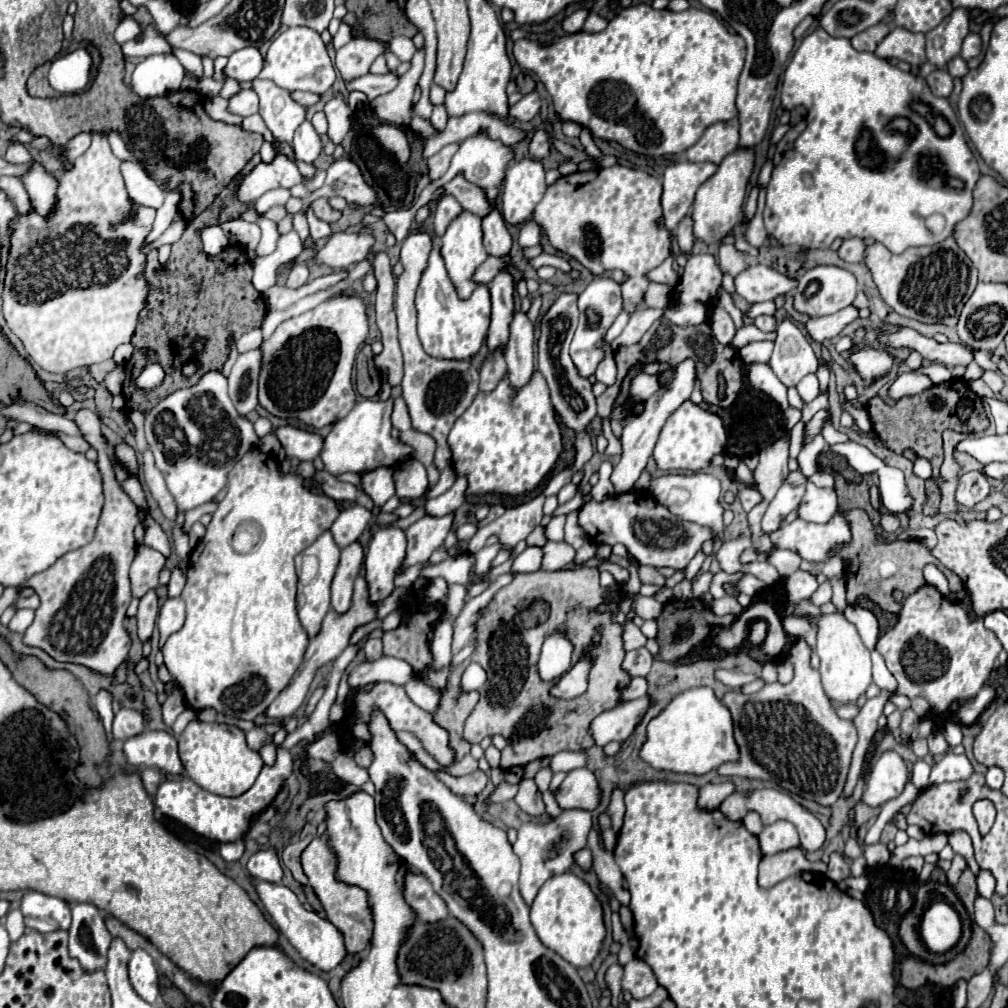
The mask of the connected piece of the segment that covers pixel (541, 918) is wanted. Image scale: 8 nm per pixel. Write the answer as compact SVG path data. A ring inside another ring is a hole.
M570 872L556 874L540 886L530 906L530 922L542 944L554 950L558 956L562 956L576 968L590 966L594 962L594 958L602 948L602 940L606 936L602 906L598 898L582 878Z

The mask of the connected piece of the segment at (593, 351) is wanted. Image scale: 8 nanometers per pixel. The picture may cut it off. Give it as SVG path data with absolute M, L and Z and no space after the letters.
M594 278L586 290L578 296L578 308L580 308L580 324L574 332L574 338L570 342L570 358L582 378L594 376L598 364L604 360L604 334L616 320L616 316L622 312L622 296L620 286L612 278Z

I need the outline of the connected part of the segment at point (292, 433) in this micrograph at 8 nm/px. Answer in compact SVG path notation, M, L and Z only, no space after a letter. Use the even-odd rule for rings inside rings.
M280 426L276 428L276 436L280 440L280 444L284 446L286 454L290 458L298 458L298 460L308 460L312 462L314 458L320 456L322 446L324 446L324 438L316 432L308 432L296 426Z

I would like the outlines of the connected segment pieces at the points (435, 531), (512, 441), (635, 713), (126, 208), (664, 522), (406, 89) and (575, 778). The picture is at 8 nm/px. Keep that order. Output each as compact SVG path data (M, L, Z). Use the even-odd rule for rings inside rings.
M424 516L418 522L414 522L406 530L408 548L406 548L406 556L398 572L404 572L406 568L414 564L428 562L430 554L442 546L450 528L452 528L452 516L442 516L442 518Z
M534 370L530 382L520 390L512 388L506 374L492 392L478 392L466 412L454 422L448 434L448 446L452 450L452 468L456 476L466 476L468 480L466 494L518 496L534 490L542 482L542 478L552 470L564 448L560 426L556 422L556 412L550 400L550 390L542 372Z
M642 696L638 700L618 704L616 708L598 714L590 722L590 734L596 746L606 746L612 740L616 742L626 740L634 732L646 708L648 708L648 696Z
M92 134L90 148L72 162L72 168L54 172L58 180L54 212L40 216L36 210L30 210L26 214L16 214L16 218L8 222L12 236L2 294L4 318L10 330L24 342L30 358L54 374L88 368L94 362L112 358L120 344L130 342L138 314L146 306L148 282L144 278L144 240L152 230L156 210L136 204L128 196L120 164L120 158L110 150L106 134ZM40 288L68 290L54 298L40 298Z
M624 492L614 494L602 502L592 500L578 510L578 524L596 544L624 544L626 548L630 546L628 552L640 564L674 570L686 568L702 548L702 542L712 538L712 532L708 532L708 528L700 528L698 524L688 524L686 520L672 516L668 508L664 508L660 502L654 502L648 492Z
M418 50L412 58L412 68L404 76L400 76L398 86L392 92L378 96L372 102L372 108L380 120L386 120L396 126L410 124L412 96L414 96L414 90L416 90L420 76L422 76L422 70L424 70L424 50Z
M588 768L570 770L564 782L554 792L554 800L562 810L568 808L594 810L600 802L600 788L594 774Z

